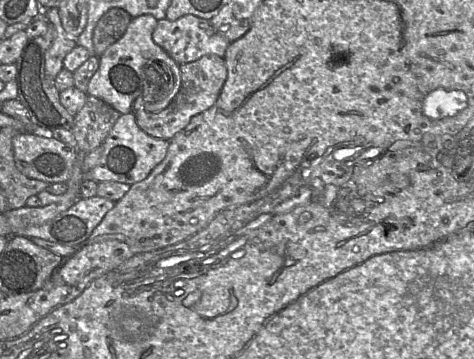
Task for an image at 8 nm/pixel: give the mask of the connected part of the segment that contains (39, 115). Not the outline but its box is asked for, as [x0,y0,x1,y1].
[16,22,74,130]

